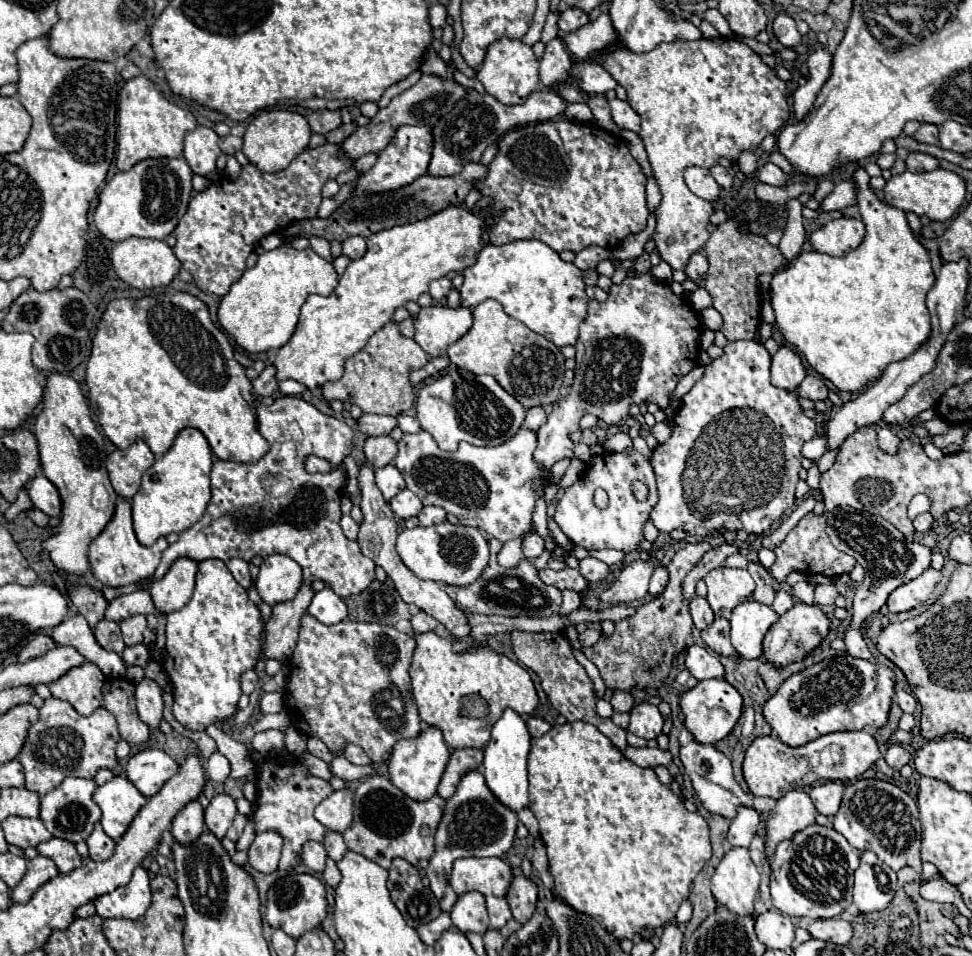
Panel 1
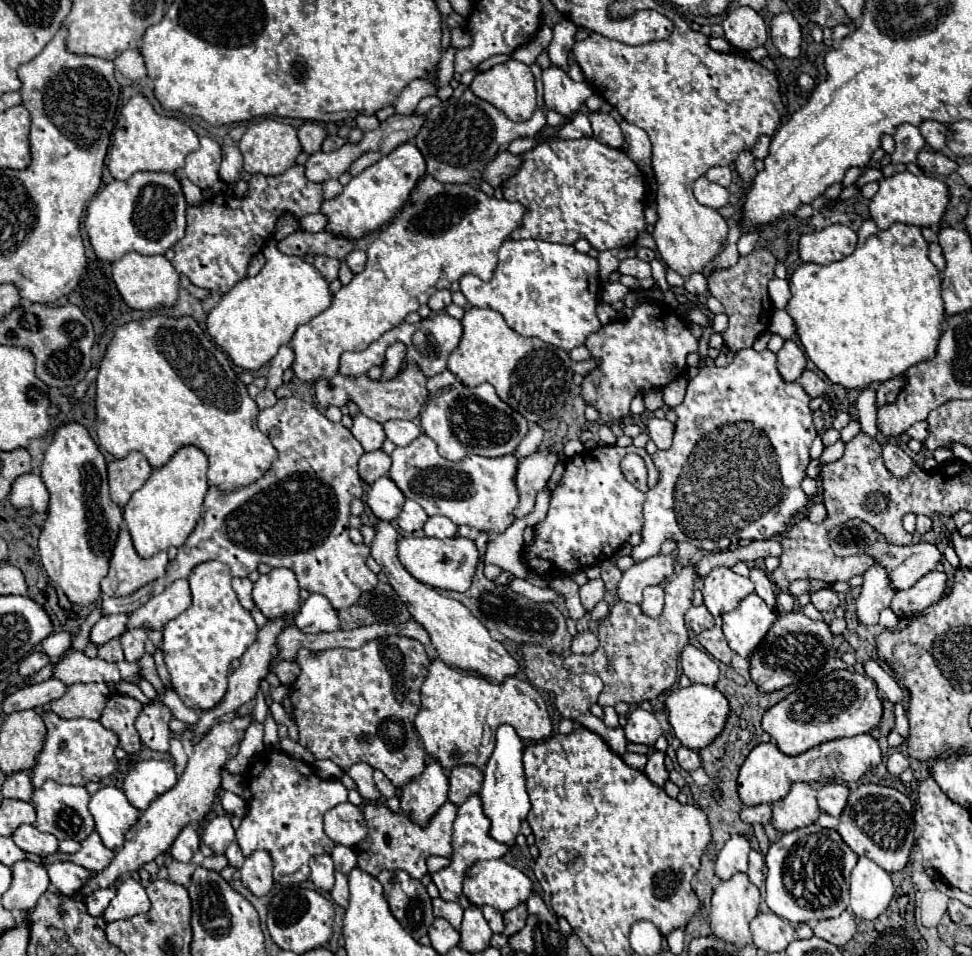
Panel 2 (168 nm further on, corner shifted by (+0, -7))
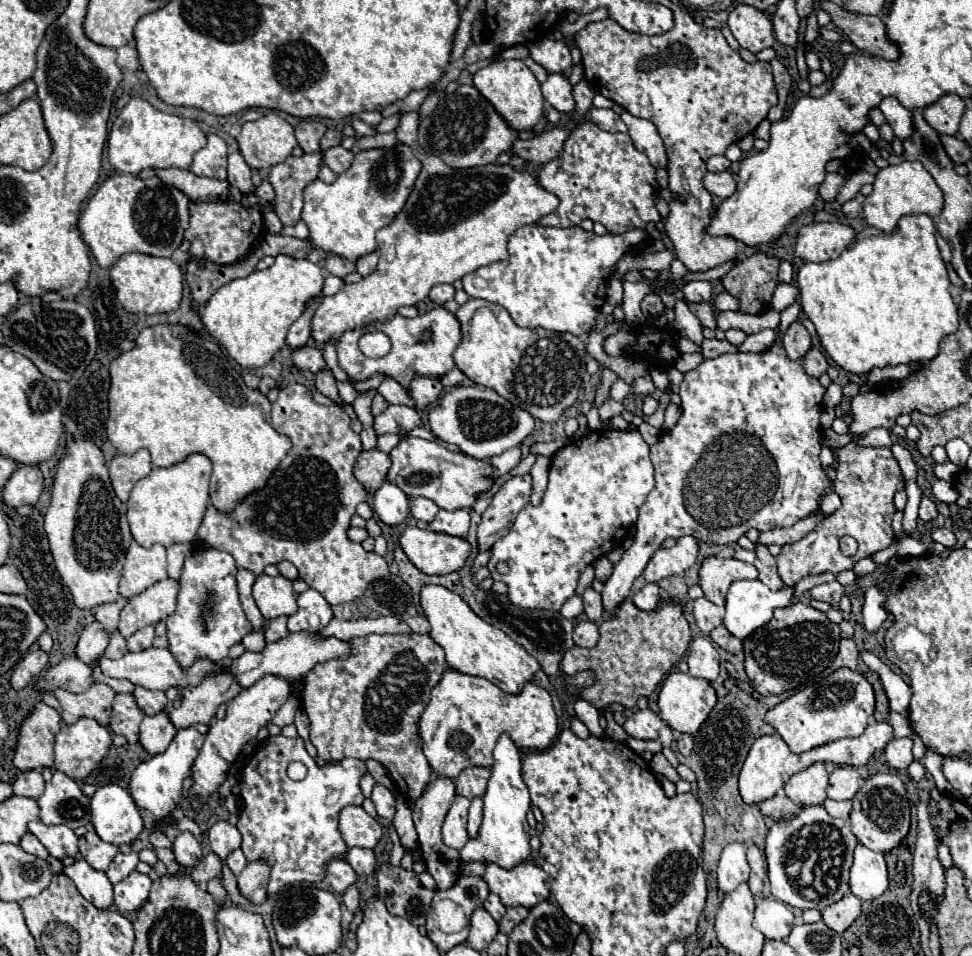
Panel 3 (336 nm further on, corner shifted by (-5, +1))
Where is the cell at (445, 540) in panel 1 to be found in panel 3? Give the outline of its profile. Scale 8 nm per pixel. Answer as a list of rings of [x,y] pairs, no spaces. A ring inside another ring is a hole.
[[[407,526],[399,538],[407,558],[425,574],[449,574],[459,570],[469,556],[469,542],[457,536]]]

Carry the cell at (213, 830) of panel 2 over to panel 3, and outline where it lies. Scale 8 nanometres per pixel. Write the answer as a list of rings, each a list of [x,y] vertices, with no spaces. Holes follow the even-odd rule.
[[[217,822],[209,828],[209,844],[211,844],[211,850],[221,858],[225,860],[233,850],[237,850],[241,846],[241,836],[239,836],[239,830],[229,824],[229,822]]]

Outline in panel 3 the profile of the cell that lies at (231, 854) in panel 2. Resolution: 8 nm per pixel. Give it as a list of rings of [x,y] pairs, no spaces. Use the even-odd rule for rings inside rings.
[[[235,850],[235,852],[231,852],[231,856],[227,856],[225,864],[231,868],[231,872],[233,872],[235,876],[239,876],[241,870],[247,866],[247,860],[245,860],[245,856],[243,856],[241,850]]]

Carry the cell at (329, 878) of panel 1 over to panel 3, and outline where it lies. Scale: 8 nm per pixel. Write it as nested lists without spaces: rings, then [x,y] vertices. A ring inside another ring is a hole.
[[[351,886],[345,894],[343,894],[343,904],[347,906],[349,912],[355,912],[359,908],[359,892],[355,886]]]

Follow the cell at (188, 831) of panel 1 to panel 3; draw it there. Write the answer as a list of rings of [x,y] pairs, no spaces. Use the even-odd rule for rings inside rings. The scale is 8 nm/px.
[[[183,832],[175,842],[173,842],[173,854],[175,860],[183,868],[193,868],[203,856],[201,856],[201,844],[193,838],[193,834]]]

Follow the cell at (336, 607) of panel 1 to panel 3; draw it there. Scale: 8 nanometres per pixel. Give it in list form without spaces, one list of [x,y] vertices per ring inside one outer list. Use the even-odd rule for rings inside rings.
[[[313,588],[297,596],[297,606],[299,610],[293,616],[289,616],[289,622],[287,622],[289,632],[301,632],[303,628],[307,628],[309,632],[319,632],[333,618],[333,612],[327,600]]]

